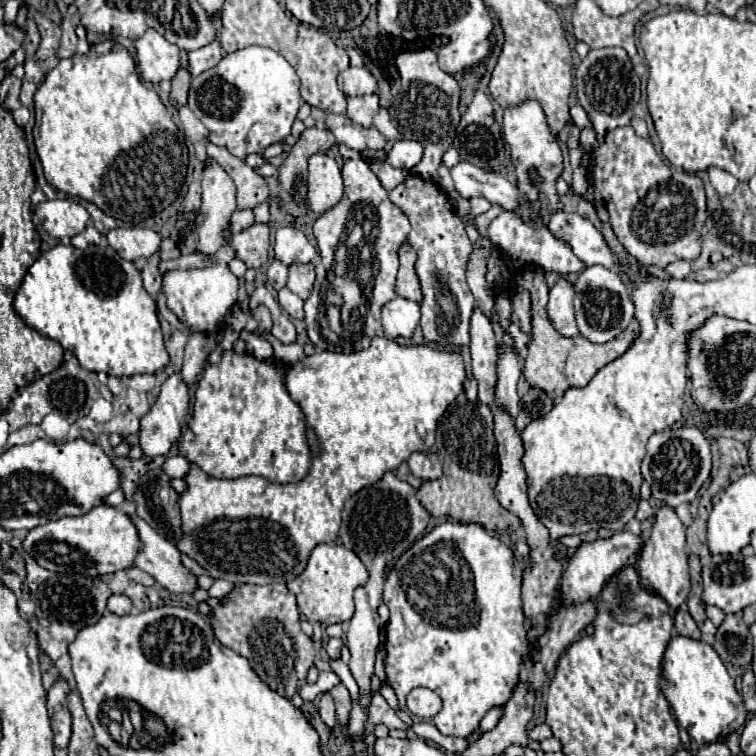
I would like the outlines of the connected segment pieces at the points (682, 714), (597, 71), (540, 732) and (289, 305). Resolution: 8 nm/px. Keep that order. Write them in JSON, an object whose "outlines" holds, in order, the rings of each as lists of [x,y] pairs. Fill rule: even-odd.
{"outlines":[[[[673,637],[663,659],[665,697],[677,721],[689,731],[692,740],[700,745],[715,742],[737,731],[747,721],[743,699],[735,689],[735,679],[725,669],[711,645],[689,637]]],[[[621,47],[589,51],[589,55],[575,71],[575,89],[579,103],[589,115],[591,125],[599,137],[605,137],[605,133],[617,127],[629,125],[633,117],[633,107],[639,103],[639,77],[633,71],[627,51]]],[[[542,723],[532,729],[528,729],[527,734],[530,739],[539,742],[552,737],[552,731],[546,723]]],[[[283,287],[283,289],[279,291],[277,301],[279,301],[281,309],[283,309],[287,315],[291,315],[293,319],[303,319],[303,317],[305,317],[305,313],[303,313],[303,299],[301,299],[299,295],[291,293],[287,287]]]]}

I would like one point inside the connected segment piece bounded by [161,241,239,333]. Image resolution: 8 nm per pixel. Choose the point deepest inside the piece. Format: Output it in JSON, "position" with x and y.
{"position":[200,298]}

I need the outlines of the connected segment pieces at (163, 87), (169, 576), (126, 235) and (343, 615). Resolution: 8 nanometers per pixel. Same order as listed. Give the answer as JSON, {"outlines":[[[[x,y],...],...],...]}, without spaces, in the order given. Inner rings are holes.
{"outlines":[[[[147,29],[147,33],[135,41],[135,47],[141,77],[153,84],[166,107],[170,104],[171,79],[179,71],[179,48],[165,41],[155,29]]],[[[137,515],[131,517],[143,543],[143,549],[137,555],[135,565],[145,573],[153,575],[163,589],[175,595],[191,595],[197,589],[197,577],[181,563],[179,549],[159,533],[155,533],[155,529],[151,529],[143,519],[139,519]]],[[[117,227],[107,233],[109,245],[127,261],[151,257],[161,243],[161,237],[153,229],[145,227]]],[[[321,543],[313,549],[305,571],[293,581],[289,581],[287,589],[291,589],[291,593],[295,595],[297,607],[307,617],[309,623],[313,621],[319,621],[323,625],[345,623],[355,613],[353,593],[359,585],[367,583],[367,577],[369,577],[367,567],[353,551],[343,547],[341,543]]]]}

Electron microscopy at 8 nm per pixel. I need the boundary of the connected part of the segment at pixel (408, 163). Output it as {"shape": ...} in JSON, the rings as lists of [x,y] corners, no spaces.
{"shape":[[[397,141],[387,155],[387,163],[399,169],[413,169],[423,159],[423,145],[419,141]]]}

